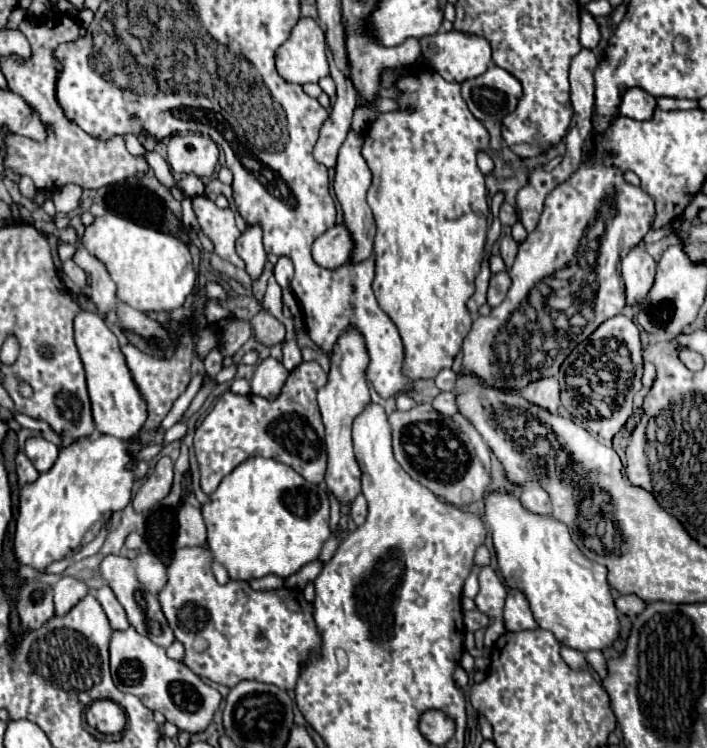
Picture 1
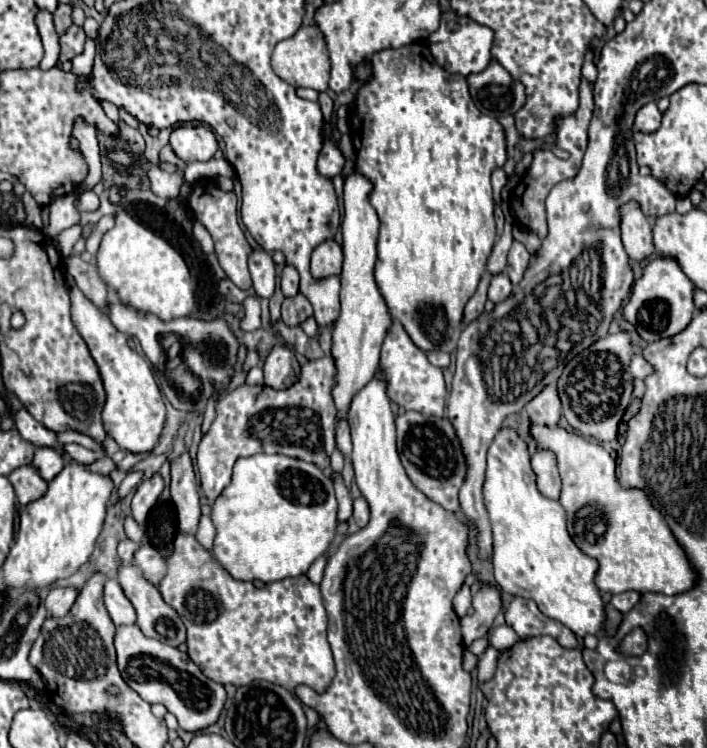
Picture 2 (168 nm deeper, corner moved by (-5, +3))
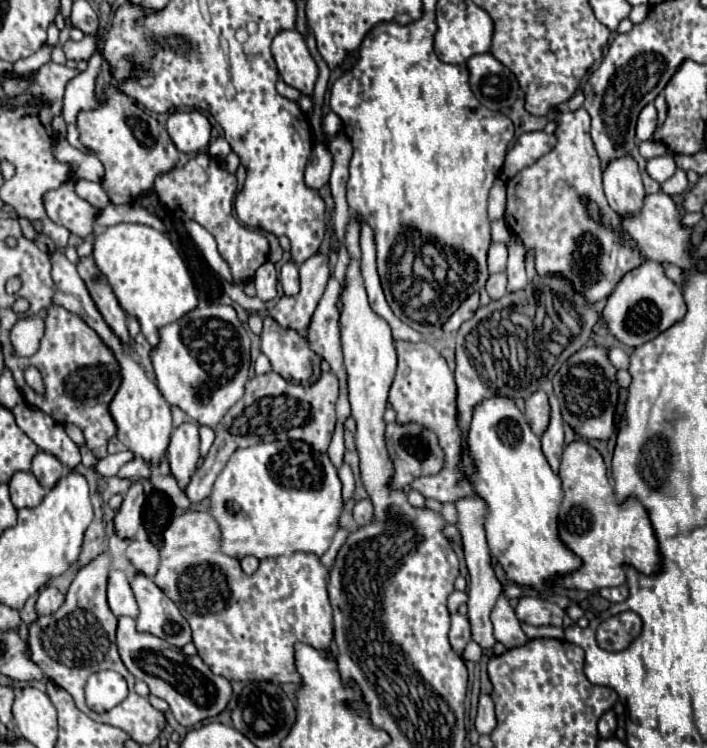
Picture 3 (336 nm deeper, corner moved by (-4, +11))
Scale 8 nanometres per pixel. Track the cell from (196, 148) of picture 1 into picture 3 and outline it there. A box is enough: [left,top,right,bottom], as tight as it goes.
[165,112,211,154]

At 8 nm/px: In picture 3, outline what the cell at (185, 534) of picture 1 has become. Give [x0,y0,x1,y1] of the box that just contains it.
[167,424,199,492]

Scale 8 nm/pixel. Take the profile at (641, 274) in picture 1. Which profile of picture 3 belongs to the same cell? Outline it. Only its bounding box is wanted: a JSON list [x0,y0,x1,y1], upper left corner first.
[603,156,645,216]

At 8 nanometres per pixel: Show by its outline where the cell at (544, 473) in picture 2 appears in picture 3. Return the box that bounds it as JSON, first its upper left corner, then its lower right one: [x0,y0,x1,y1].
[541,396,563,474]

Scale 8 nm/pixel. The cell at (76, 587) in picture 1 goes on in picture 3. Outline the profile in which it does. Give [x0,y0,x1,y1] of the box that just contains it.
[37,586,65,614]

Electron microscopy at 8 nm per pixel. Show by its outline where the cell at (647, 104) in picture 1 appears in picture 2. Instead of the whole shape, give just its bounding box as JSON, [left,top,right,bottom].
[636,102,662,134]

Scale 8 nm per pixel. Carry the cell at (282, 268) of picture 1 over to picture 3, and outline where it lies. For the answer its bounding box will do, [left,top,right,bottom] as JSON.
[279,262,299,296]

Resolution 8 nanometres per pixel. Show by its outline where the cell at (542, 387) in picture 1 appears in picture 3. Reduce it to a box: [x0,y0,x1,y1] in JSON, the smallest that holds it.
[525,390,549,436]

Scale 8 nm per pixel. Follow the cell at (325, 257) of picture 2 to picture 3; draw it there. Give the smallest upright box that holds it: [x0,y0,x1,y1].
[269,252,331,330]

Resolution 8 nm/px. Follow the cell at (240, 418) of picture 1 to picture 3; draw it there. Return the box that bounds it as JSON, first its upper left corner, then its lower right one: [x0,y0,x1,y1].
[185,370,339,502]

